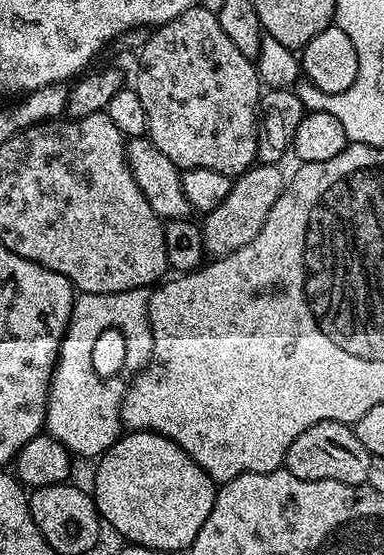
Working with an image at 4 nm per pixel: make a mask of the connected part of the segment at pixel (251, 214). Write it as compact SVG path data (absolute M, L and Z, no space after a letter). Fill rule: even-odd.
M256 163L254 166L234 177L229 194L225 194L221 206L217 206L212 212L202 217L203 250L208 257L218 258L228 256L241 246L249 246L253 238L265 226L265 218L269 218L269 210L273 210L273 202L282 194L285 187L282 167L274 164Z

